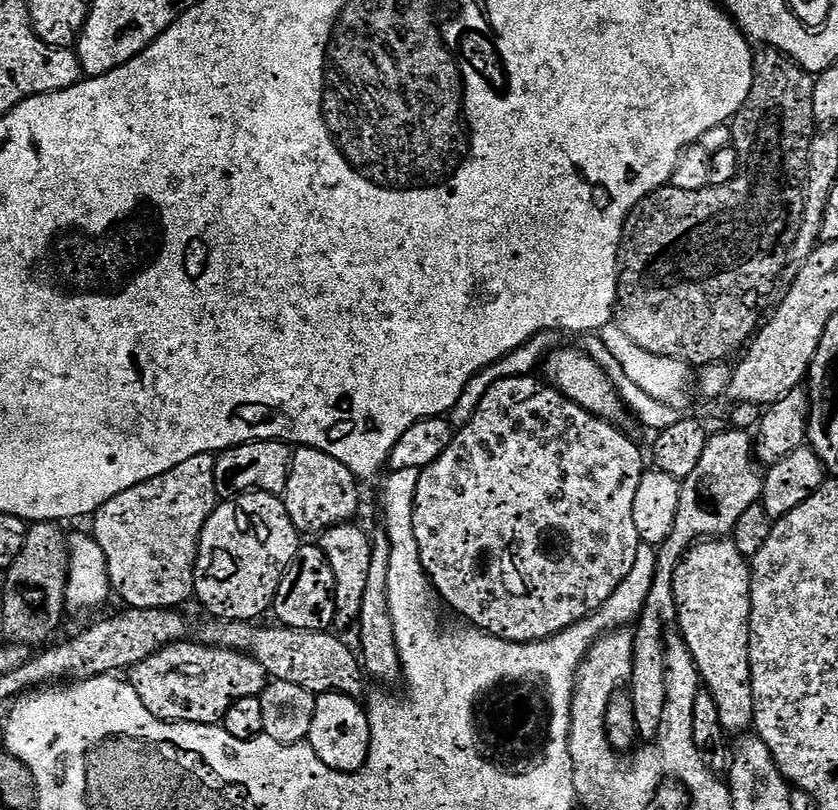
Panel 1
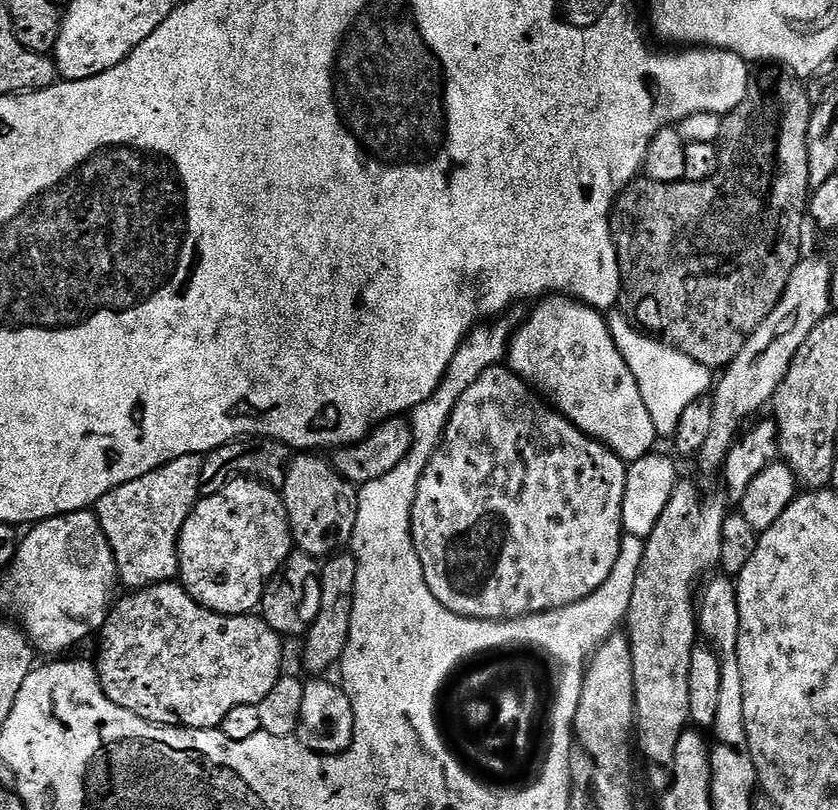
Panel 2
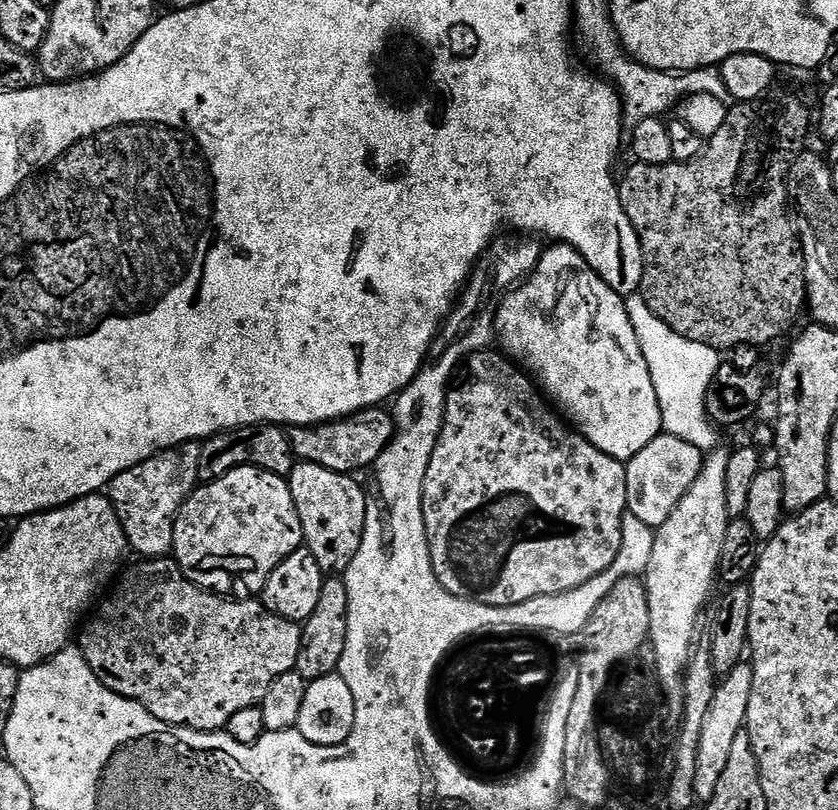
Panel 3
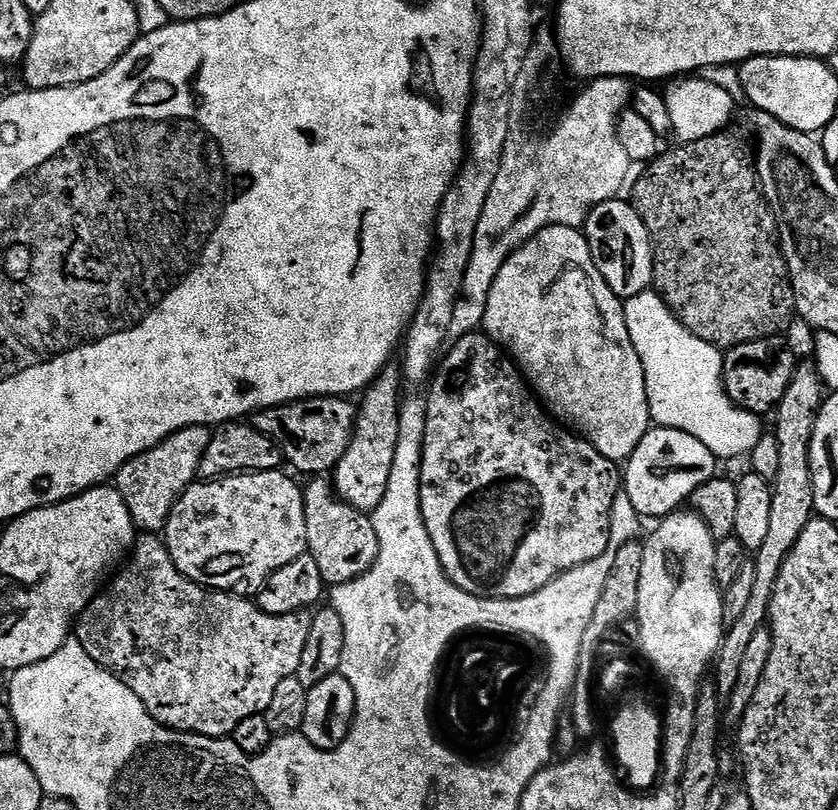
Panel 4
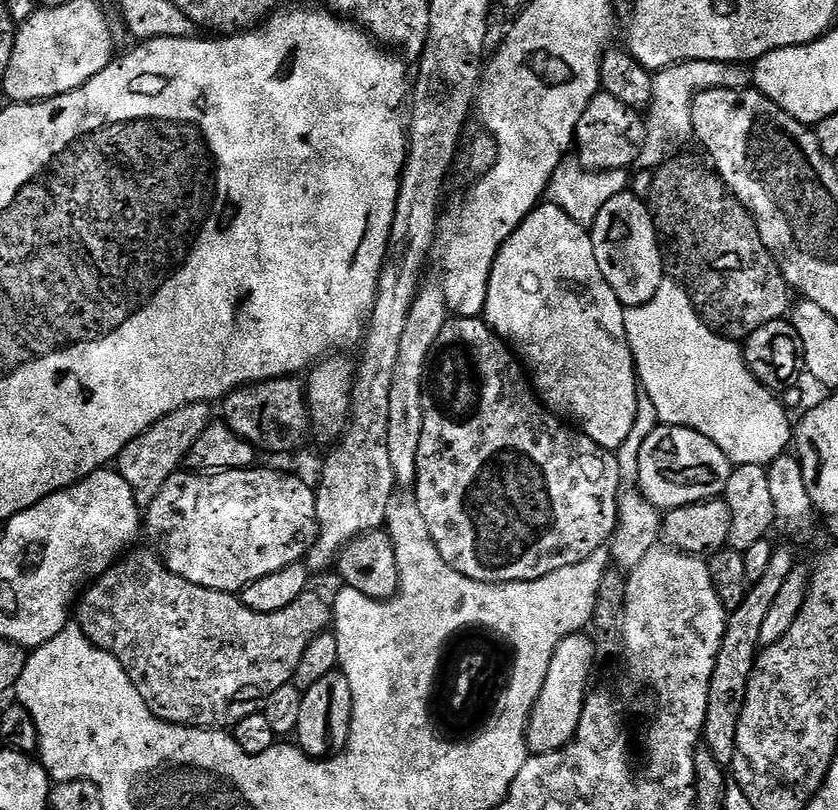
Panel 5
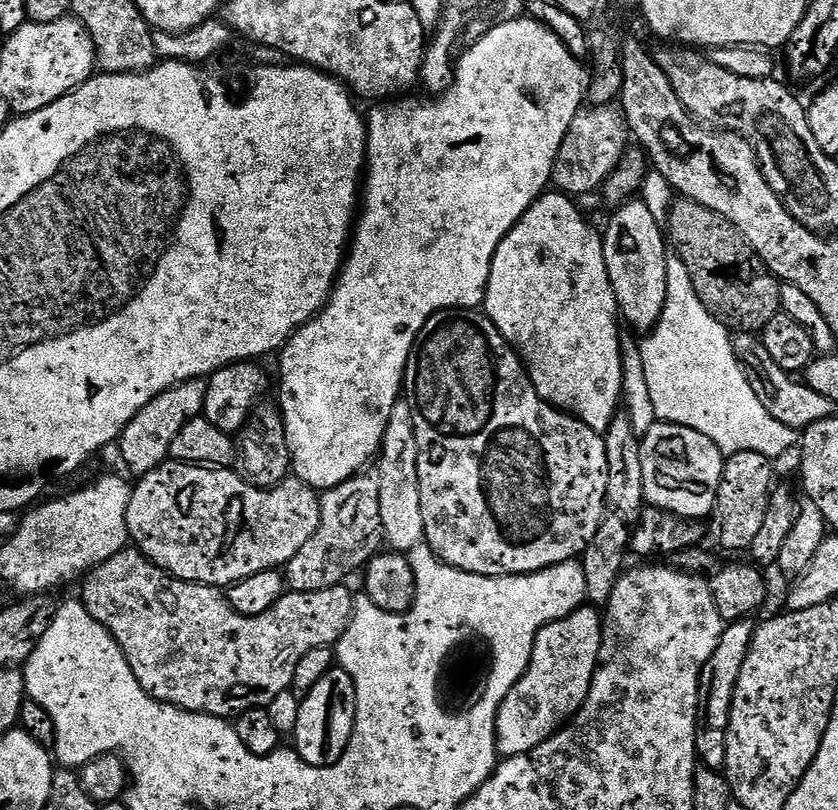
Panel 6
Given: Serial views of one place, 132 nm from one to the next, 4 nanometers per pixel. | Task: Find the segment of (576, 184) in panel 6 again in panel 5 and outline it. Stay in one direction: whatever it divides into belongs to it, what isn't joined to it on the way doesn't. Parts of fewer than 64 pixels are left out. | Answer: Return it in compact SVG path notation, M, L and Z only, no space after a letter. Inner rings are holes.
M599 91L586 106L582 118L576 127L574 141L578 159L585 168L592 172L609 172L610 170L631 169L636 159L644 156L644 147L648 137L648 126L645 117L635 108L628 108L609 92Z

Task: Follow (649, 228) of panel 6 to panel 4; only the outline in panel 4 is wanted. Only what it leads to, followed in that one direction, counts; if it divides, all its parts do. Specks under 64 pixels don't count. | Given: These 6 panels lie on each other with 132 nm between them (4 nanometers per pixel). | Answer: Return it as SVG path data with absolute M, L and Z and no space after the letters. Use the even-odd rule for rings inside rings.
M617 198L598 205L588 216L586 235L602 278L606 278L606 282L621 301L634 298L634 294L642 294L653 287L652 238L644 219L636 213L635 207L627 199Z

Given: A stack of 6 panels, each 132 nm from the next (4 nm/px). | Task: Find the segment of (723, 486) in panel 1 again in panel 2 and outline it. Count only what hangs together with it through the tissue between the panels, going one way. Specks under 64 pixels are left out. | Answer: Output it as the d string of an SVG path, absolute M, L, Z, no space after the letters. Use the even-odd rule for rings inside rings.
M684 482L677 483L670 502L666 502L666 510L662 510L662 518L658 518L658 526L654 526L652 533L644 540L642 566L638 570L638 582L634 582L634 594L628 607L626 628L629 628L627 631L630 633L632 642L634 686L636 687L636 722L634 728L638 733L639 751L641 748L644 751L645 758L652 763L648 768L648 780L652 783L652 788L656 791L656 794L664 793L672 784L672 768L675 767L674 758L678 750L678 738L682 738L682 734L690 724L690 658L698 643L698 608L694 603L694 596L692 600L692 587L696 584L696 576L702 575L707 568L713 567L715 569L720 562L720 555L722 554L722 526L730 515L730 508L727 508L729 505L726 503L725 497L723 495L720 496L700 497L700 492L694 485L684 484Z

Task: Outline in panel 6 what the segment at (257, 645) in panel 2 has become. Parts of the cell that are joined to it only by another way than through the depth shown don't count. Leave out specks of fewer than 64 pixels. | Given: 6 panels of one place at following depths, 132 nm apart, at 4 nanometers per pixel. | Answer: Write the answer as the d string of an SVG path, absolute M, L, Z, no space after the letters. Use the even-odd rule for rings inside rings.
M132 546L91 569L83 584L86 610L120 643L134 678L146 694L188 712L221 718L235 718L251 708L267 708L278 694L289 691L298 662L310 650L336 645L356 609L354 592L344 584L336 584L321 592L289 591L266 614L243 616L230 606L219 587L177 580Z

